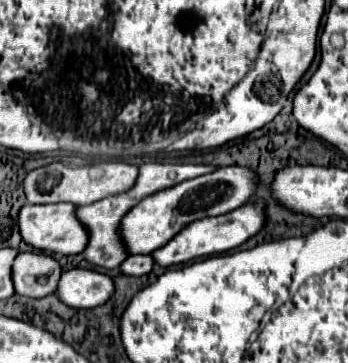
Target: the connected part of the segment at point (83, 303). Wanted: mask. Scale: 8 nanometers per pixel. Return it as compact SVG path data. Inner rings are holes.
M90 269L64 271L56 287L56 297L74 309L92 309L104 305L114 291L114 283L108 275Z

